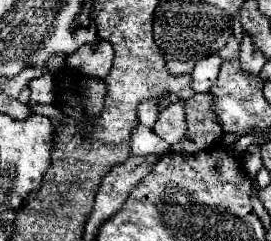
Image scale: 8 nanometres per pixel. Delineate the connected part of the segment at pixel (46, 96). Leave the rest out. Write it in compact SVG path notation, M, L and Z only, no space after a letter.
M46 71L42 77L36 77L28 83L30 89L30 105L42 105L42 103L52 103L56 99L54 91L54 79L52 73Z

